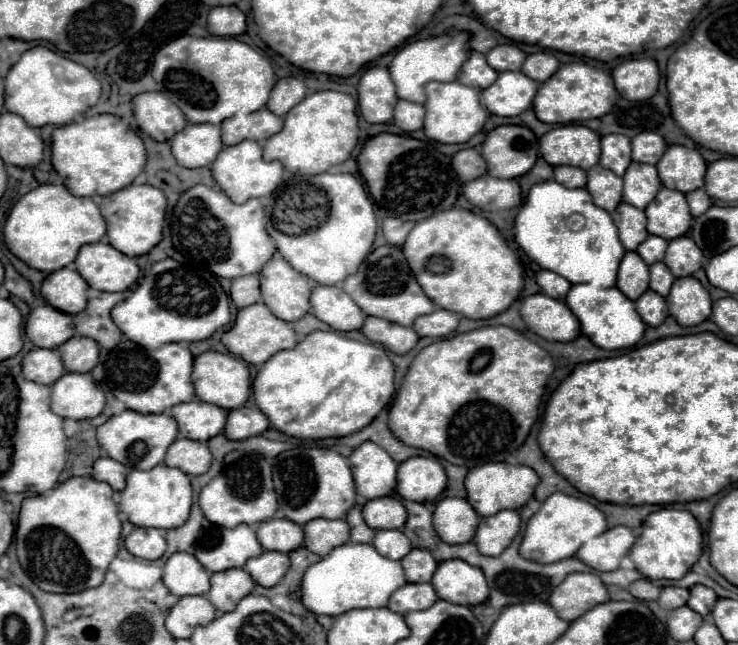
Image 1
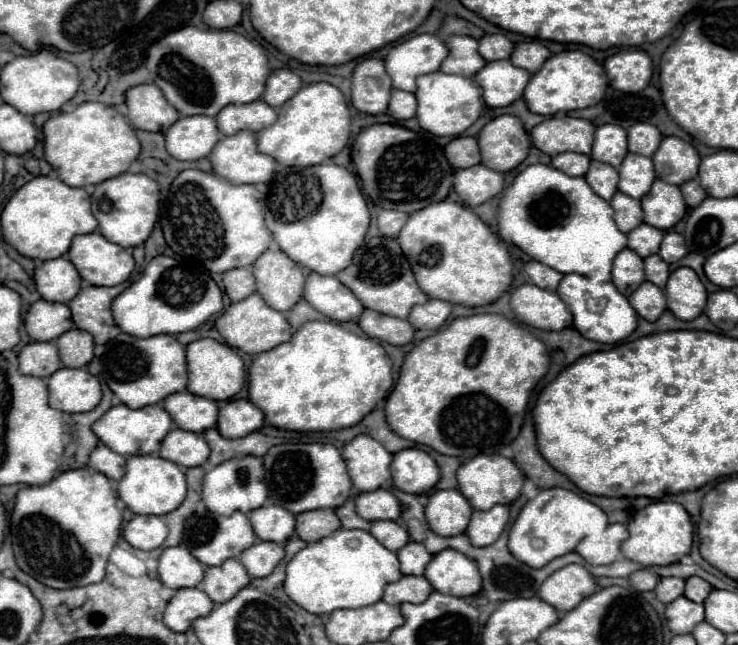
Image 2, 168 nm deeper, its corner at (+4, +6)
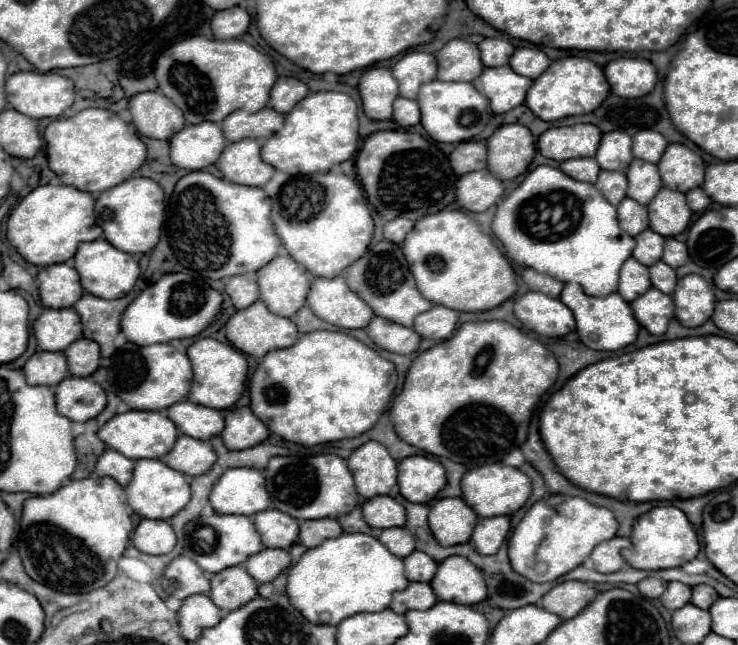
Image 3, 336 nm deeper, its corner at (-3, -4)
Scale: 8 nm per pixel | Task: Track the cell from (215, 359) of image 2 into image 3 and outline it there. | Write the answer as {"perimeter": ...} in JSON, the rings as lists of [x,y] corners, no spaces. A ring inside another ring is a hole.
{"perimeter":[[[202,337],[188,347],[188,359],[190,359],[192,371],[194,371],[192,389],[188,393],[188,399],[192,403],[200,403],[200,405],[212,407],[212,409],[228,409],[240,399],[240,395],[244,391],[246,375],[248,375],[248,363],[246,363],[244,353],[240,353],[232,345],[220,343],[212,337]]]}

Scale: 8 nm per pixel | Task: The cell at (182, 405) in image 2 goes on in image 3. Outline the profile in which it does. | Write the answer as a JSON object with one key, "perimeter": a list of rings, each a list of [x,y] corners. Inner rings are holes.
{"perimeter":[[[190,401],[174,403],[166,409],[168,417],[176,423],[178,431],[194,439],[210,439],[220,435],[224,429],[224,413],[212,411],[210,407],[200,407]]]}

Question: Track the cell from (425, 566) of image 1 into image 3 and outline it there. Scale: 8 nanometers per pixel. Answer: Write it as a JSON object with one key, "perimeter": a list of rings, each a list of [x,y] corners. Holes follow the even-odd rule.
{"perimeter":[[[414,551],[412,555],[408,555],[404,559],[404,567],[406,567],[406,577],[410,581],[424,581],[424,583],[428,583],[434,577],[434,573],[436,573],[438,563],[432,557],[428,557],[426,553]]]}

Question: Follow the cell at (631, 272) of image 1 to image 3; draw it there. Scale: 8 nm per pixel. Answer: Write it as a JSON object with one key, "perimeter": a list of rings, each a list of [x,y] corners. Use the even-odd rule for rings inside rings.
{"perimeter":[[[630,257],[622,269],[620,269],[620,283],[618,293],[630,303],[632,299],[638,299],[644,291],[650,289],[650,277],[648,267],[644,267],[640,261]]]}

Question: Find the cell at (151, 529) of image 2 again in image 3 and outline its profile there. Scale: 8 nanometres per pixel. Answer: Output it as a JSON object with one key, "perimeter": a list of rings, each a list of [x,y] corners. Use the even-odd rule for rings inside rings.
{"perimeter":[[[142,519],[132,535],[132,543],[142,553],[164,555],[164,553],[170,553],[172,547],[176,545],[176,535],[168,521]]]}

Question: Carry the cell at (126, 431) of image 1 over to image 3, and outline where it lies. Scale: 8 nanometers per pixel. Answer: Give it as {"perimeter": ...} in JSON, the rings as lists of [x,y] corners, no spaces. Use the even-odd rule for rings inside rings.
{"perimeter":[[[126,411],[126,413],[114,415],[108,423],[104,423],[98,431],[98,437],[108,447],[112,447],[114,451],[120,451],[130,459],[142,459],[142,457],[160,459],[174,447],[178,431],[164,411]]]}

